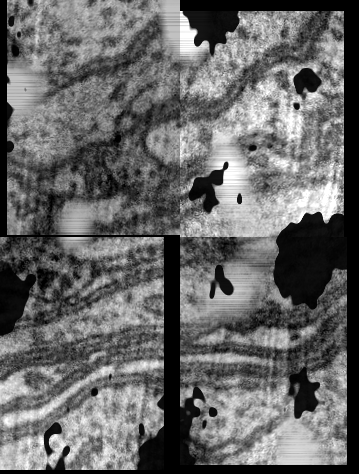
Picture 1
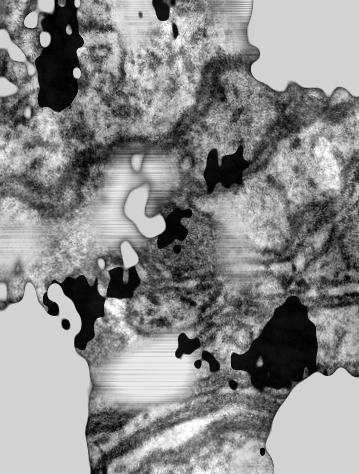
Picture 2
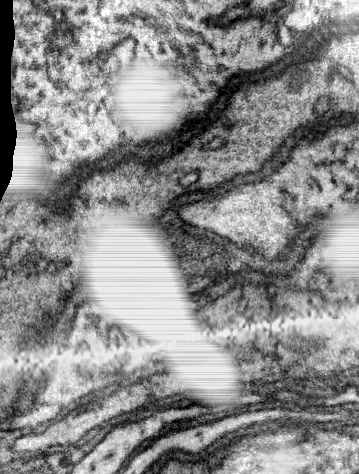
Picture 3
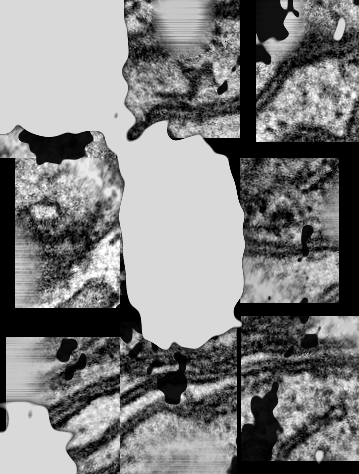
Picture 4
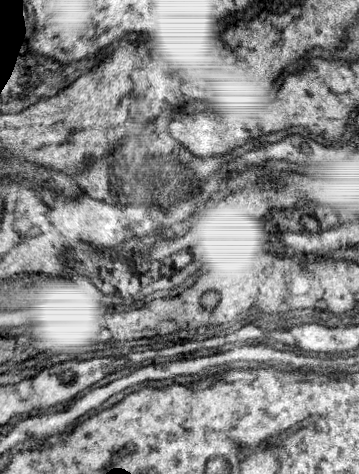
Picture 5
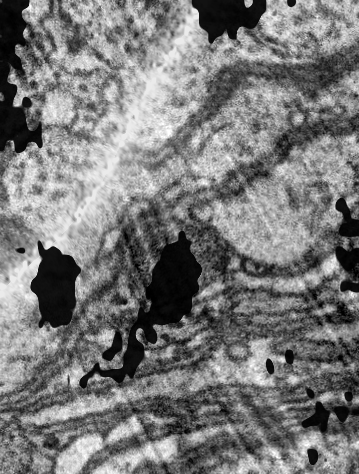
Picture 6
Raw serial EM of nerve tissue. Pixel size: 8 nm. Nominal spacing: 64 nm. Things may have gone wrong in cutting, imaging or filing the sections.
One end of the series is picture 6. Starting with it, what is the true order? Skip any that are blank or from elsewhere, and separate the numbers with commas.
6, 2, 3, 4, 5, 1

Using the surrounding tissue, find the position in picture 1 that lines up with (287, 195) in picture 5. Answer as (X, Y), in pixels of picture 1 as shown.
(243, 228)

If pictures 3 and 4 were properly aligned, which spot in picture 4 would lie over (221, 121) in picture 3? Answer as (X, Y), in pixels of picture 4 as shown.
(202, 54)

